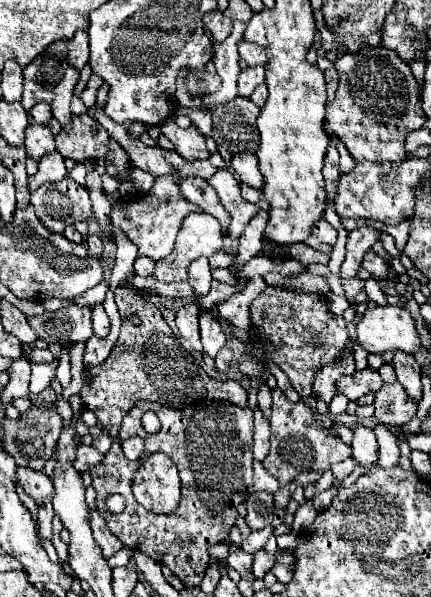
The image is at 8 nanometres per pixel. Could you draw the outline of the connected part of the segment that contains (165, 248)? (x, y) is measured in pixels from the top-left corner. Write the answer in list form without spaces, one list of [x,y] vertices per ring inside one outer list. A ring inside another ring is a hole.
[[[165,175],[165,177],[157,177],[153,187],[141,195],[139,199],[127,203],[127,201],[117,201],[111,207],[111,231],[113,235],[117,231],[121,231],[137,249],[139,255],[151,257],[155,261],[167,257],[173,251],[175,245],[175,237],[183,225],[183,219],[189,213],[201,211],[197,205],[191,205],[183,193],[177,187],[179,177],[177,175]]]

